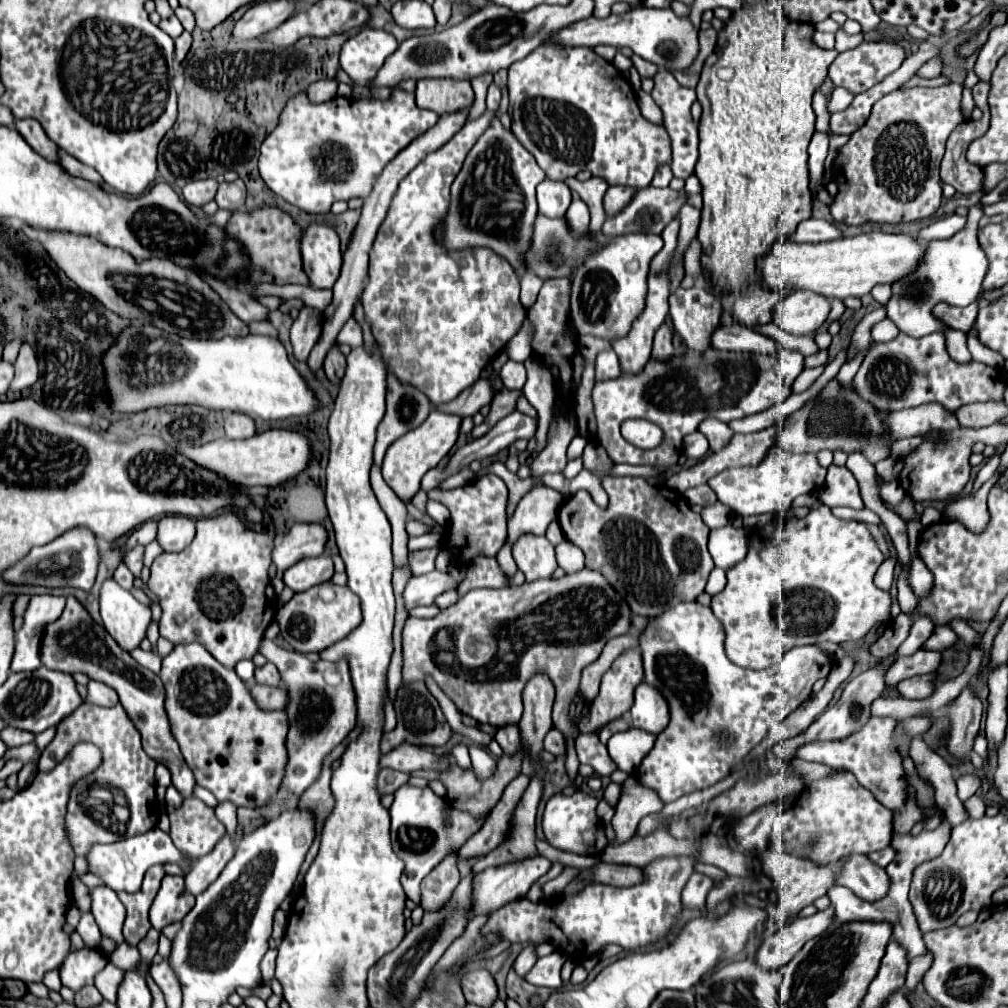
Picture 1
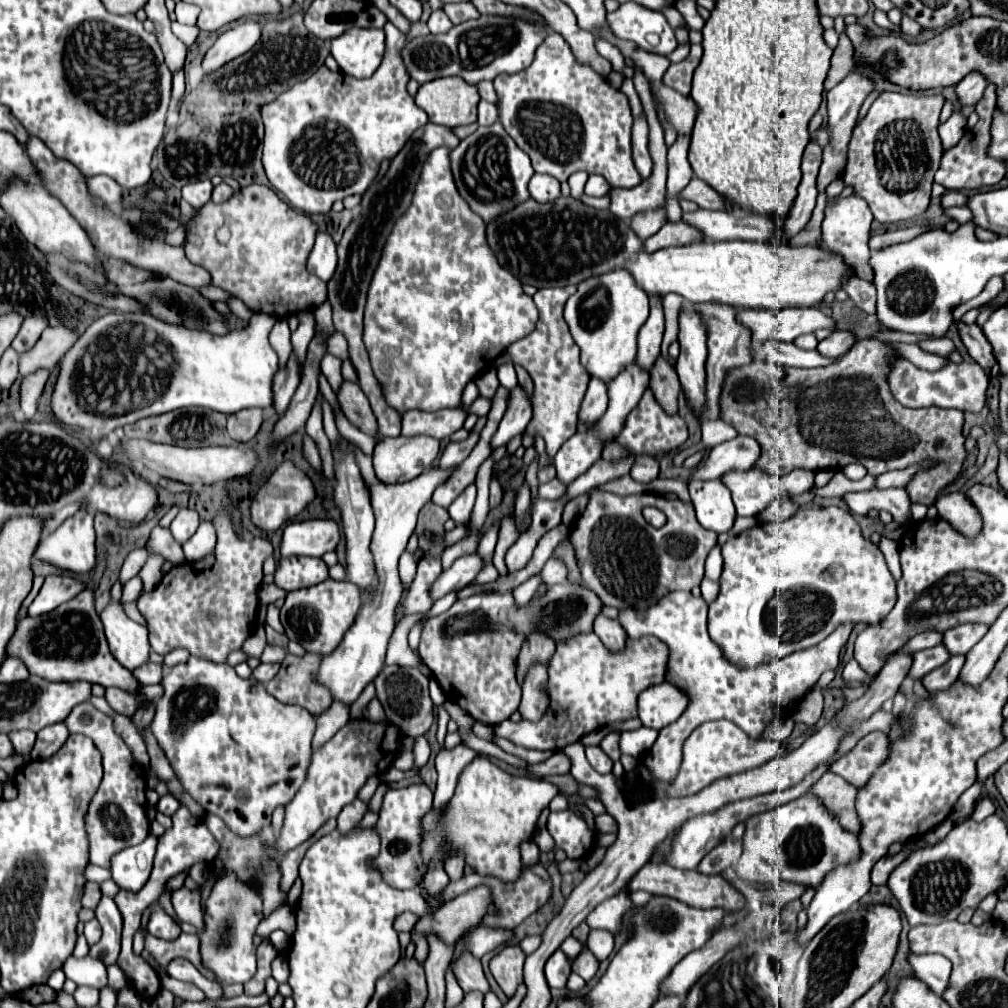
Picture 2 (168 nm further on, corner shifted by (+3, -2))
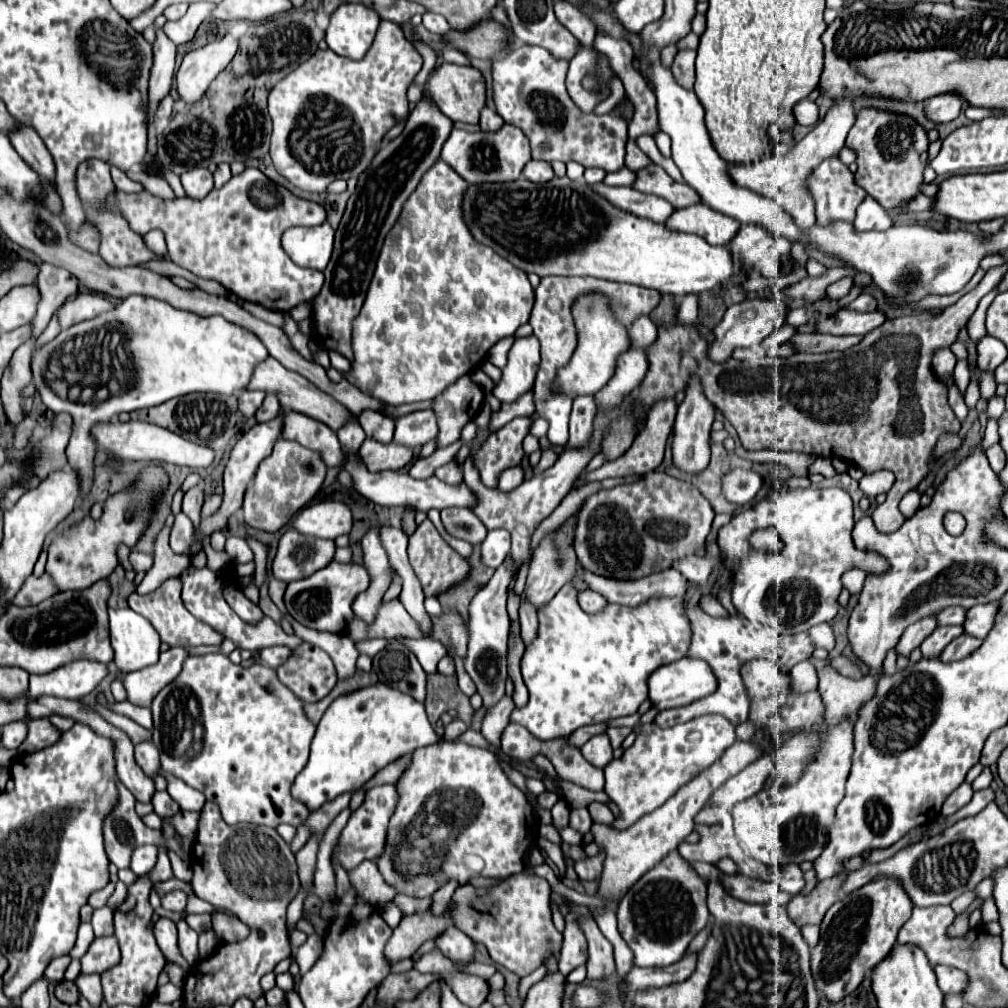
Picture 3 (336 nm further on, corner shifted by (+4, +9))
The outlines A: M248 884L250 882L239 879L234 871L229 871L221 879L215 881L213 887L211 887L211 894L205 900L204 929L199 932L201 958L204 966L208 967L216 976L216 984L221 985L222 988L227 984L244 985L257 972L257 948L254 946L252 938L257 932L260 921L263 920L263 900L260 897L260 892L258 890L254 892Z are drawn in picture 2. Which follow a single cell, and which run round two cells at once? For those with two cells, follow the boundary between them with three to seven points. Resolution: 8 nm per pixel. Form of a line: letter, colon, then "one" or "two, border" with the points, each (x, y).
A: one

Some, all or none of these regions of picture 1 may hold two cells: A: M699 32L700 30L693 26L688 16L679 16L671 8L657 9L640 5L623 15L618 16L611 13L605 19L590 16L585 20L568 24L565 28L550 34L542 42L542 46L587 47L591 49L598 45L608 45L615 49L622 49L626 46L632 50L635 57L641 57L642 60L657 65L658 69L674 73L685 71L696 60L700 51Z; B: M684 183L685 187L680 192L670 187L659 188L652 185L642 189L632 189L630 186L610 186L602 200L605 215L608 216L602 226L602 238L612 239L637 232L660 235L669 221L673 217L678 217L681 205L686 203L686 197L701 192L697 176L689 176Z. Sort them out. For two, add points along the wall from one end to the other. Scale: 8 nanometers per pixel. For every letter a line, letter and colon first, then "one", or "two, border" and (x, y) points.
A: one
B: two, border (636, 189), (628, 202), (618, 212), (608, 217)

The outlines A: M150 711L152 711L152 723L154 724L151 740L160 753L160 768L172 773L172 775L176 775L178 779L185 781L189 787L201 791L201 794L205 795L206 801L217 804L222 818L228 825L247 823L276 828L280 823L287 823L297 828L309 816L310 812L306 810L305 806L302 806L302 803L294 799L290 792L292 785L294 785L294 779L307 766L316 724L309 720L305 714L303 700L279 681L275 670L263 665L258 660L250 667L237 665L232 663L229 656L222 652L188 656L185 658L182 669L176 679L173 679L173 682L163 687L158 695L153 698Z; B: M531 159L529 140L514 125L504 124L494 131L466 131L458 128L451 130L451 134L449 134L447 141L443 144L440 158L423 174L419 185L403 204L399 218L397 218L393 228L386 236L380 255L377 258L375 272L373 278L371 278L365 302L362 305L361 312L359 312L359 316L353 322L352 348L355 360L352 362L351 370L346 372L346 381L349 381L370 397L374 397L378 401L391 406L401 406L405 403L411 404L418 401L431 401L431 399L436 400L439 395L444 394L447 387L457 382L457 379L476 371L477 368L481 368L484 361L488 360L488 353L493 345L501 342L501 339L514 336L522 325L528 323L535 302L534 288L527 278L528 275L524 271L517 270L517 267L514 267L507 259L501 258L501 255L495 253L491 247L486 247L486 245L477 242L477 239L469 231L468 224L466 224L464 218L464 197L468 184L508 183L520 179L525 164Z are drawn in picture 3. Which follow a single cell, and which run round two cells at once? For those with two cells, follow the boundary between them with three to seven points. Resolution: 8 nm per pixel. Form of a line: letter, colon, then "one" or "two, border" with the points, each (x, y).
A: one
B: two, border (440, 158), (454, 170), (468, 183)

